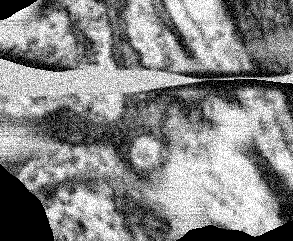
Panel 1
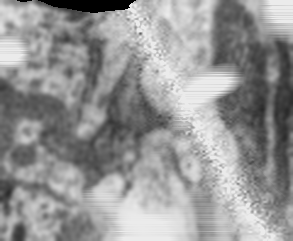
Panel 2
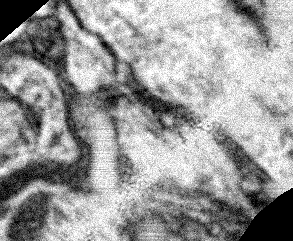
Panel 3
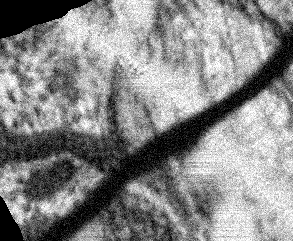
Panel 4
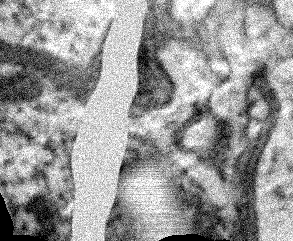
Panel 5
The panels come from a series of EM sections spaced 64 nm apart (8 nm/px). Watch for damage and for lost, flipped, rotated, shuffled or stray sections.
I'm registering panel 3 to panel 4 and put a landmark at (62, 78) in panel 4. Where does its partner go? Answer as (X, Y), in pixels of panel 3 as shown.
(19, 117)

